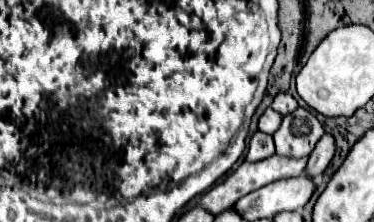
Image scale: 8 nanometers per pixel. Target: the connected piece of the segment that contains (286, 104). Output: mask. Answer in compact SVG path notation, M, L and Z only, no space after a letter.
M277 93L275 95L275 99L273 99L273 103L271 103L271 107L275 109L275 111L279 111L281 115L287 115L287 113L291 113L291 111L295 111L297 109L297 99L291 95L291 93Z

